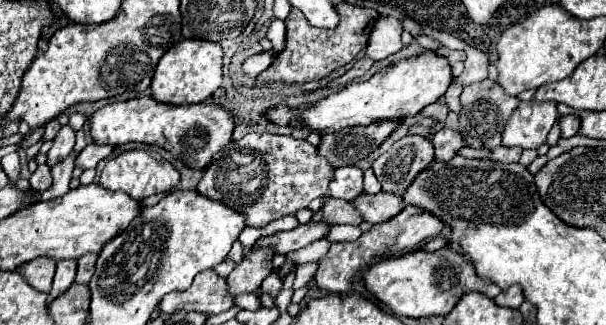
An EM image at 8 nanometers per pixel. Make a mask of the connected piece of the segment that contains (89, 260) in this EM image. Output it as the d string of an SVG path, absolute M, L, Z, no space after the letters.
M84 254L80 260L78 260L78 274L76 274L76 280L78 284L88 284L92 274L94 274L94 264L96 264L96 256L98 254Z

